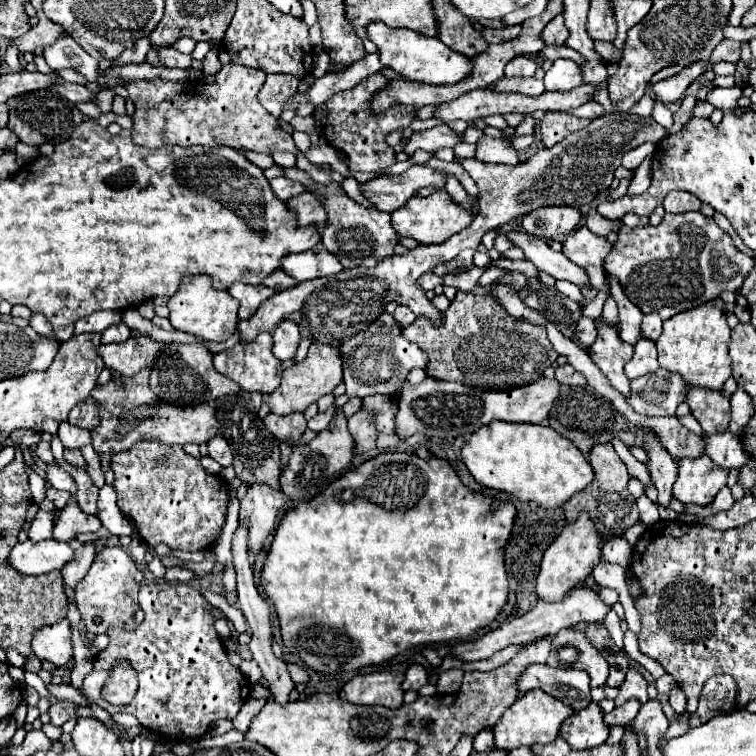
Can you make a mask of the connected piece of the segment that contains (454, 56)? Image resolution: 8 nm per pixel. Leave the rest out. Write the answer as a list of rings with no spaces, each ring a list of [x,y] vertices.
[[[381,22],[369,24],[367,32],[369,32],[369,38],[379,48],[381,62],[411,82],[457,84],[459,80],[469,76],[469,68],[473,68],[471,58],[465,58],[461,56],[461,52],[453,52],[451,48],[445,48],[445,44],[441,44],[441,40],[437,38],[429,38],[425,34],[419,34],[407,28],[389,28]]]

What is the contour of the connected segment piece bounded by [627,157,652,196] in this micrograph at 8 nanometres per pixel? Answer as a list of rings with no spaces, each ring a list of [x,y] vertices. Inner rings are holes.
[[[646,158],[635,170],[635,175],[627,188],[627,195],[642,194],[651,184],[652,159]]]

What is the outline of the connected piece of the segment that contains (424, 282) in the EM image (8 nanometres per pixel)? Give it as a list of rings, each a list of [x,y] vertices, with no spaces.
[[[427,272],[422,275],[417,283],[425,290],[433,290],[437,285],[442,284],[443,278],[439,277],[432,272]]]

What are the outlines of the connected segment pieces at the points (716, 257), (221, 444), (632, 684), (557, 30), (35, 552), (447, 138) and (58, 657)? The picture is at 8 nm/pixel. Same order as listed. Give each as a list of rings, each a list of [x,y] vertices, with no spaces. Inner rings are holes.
[[[701,212],[665,214],[659,226],[621,226],[603,270],[607,278],[617,278],[627,298],[643,312],[657,312],[663,320],[715,300],[723,290],[737,292],[755,260],[739,252],[713,218]]]
[[[217,434],[213,440],[209,440],[209,456],[213,460],[217,460],[221,466],[231,466],[233,454],[231,454],[227,440],[221,434]]]
[[[629,668],[627,678],[621,684],[619,696],[615,698],[615,706],[623,706],[629,698],[637,698],[641,704],[645,704],[649,700],[649,696],[647,696],[647,680],[635,668]]]
[[[563,14],[555,16],[555,18],[545,26],[543,40],[545,40],[545,44],[563,44],[563,42],[565,42],[565,18],[563,18]]]
[[[41,540],[41,542],[19,542],[11,554],[9,564],[23,574],[45,574],[51,570],[61,570],[69,560],[73,560],[73,548],[69,542]]]
[[[441,124],[441,126],[435,126],[431,130],[425,130],[421,134],[413,134],[405,146],[405,152],[411,156],[419,148],[423,148],[427,152],[437,152],[441,148],[453,148],[461,142],[461,136],[463,134],[453,132],[447,124]]]
[[[63,618],[57,624],[47,628],[39,628],[33,636],[33,652],[39,660],[47,660],[57,668],[63,668],[71,662],[71,626],[69,620]]]

